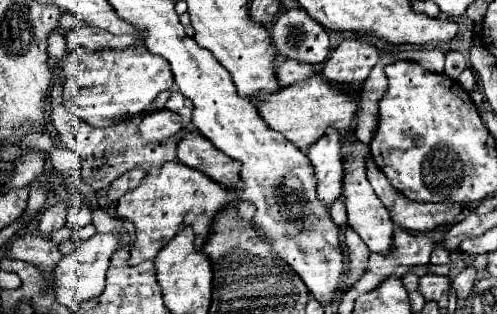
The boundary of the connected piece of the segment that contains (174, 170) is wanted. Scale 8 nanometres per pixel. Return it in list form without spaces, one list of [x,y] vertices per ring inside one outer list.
[[[164,163],[160,175],[146,175],[138,189],[128,191],[116,205],[116,217],[134,223],[134,243],[130,247],[128,265],[140,265],[142,261],[154,259],[158,251],[176,237],[184,227],[194,229],[194,245],[200,249],[208,237],[208,229],[214,215],[230,203],[238,193],[234,189],[220,187],[204,173],[186,167],[182,163]]]

